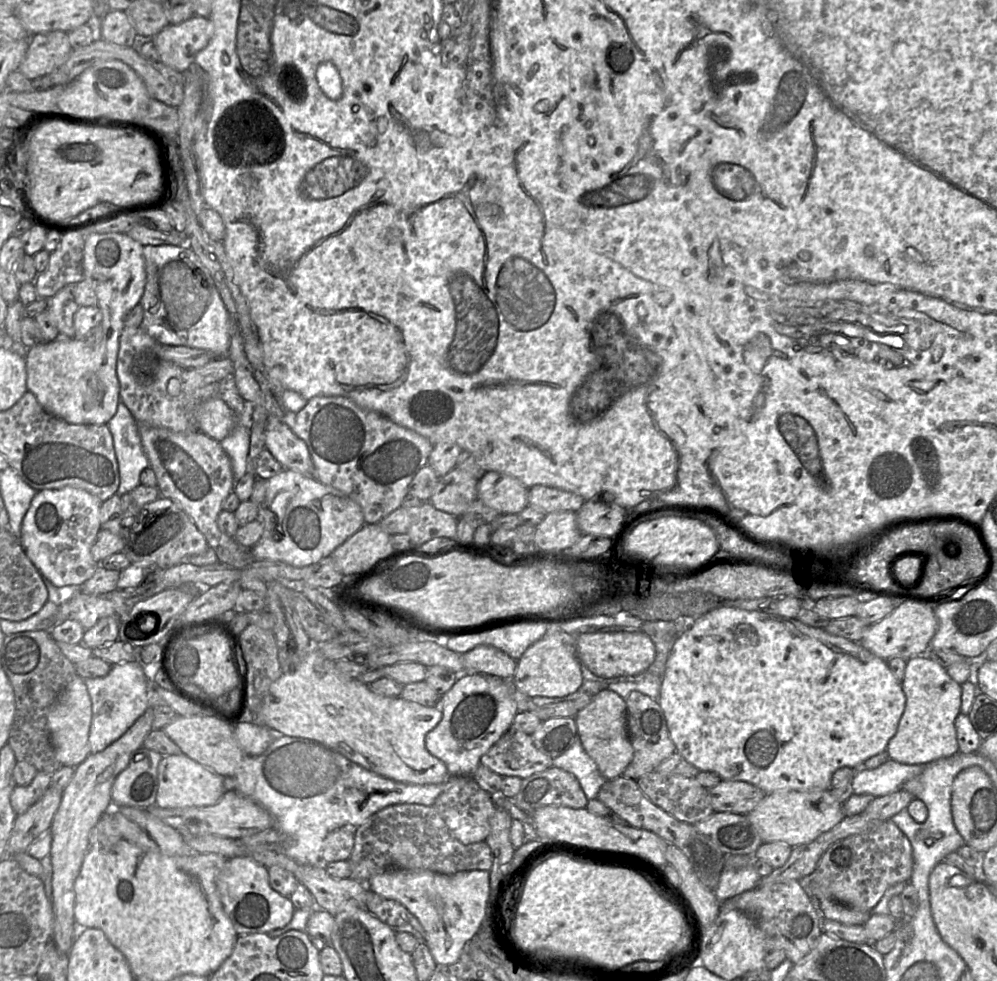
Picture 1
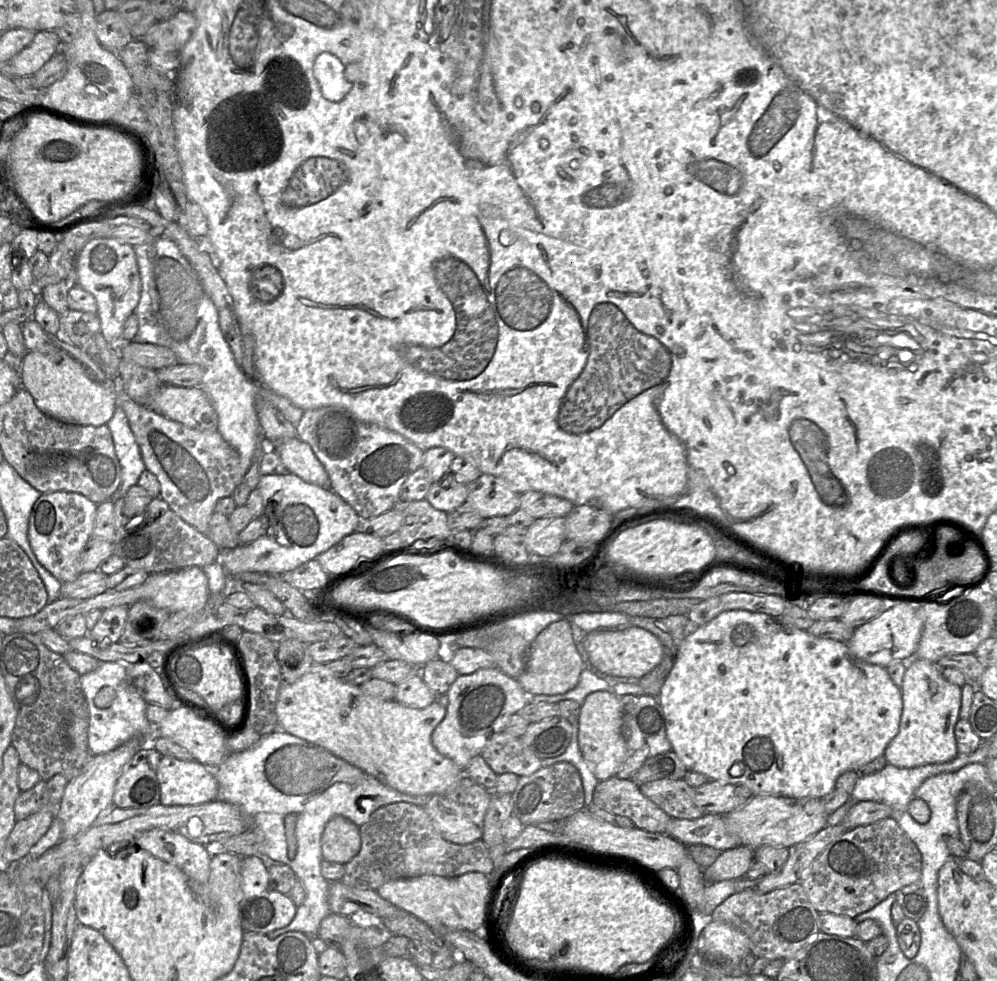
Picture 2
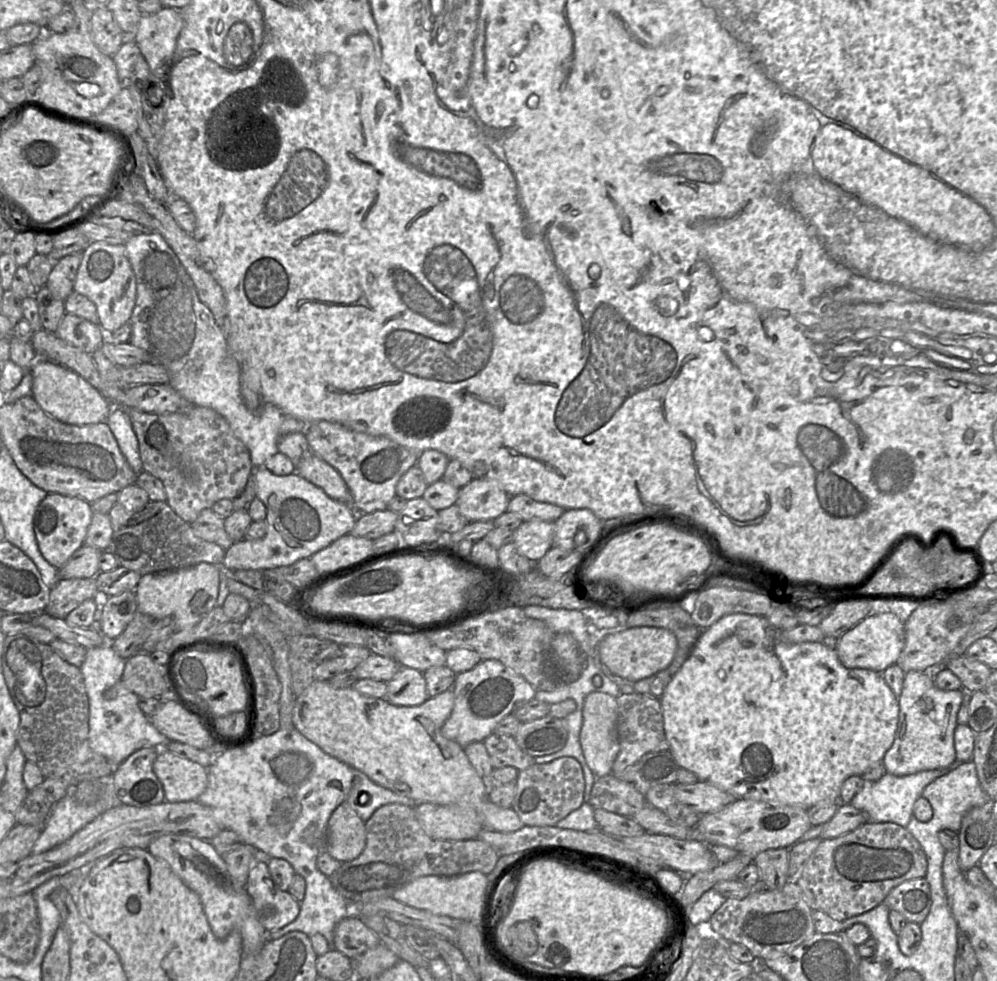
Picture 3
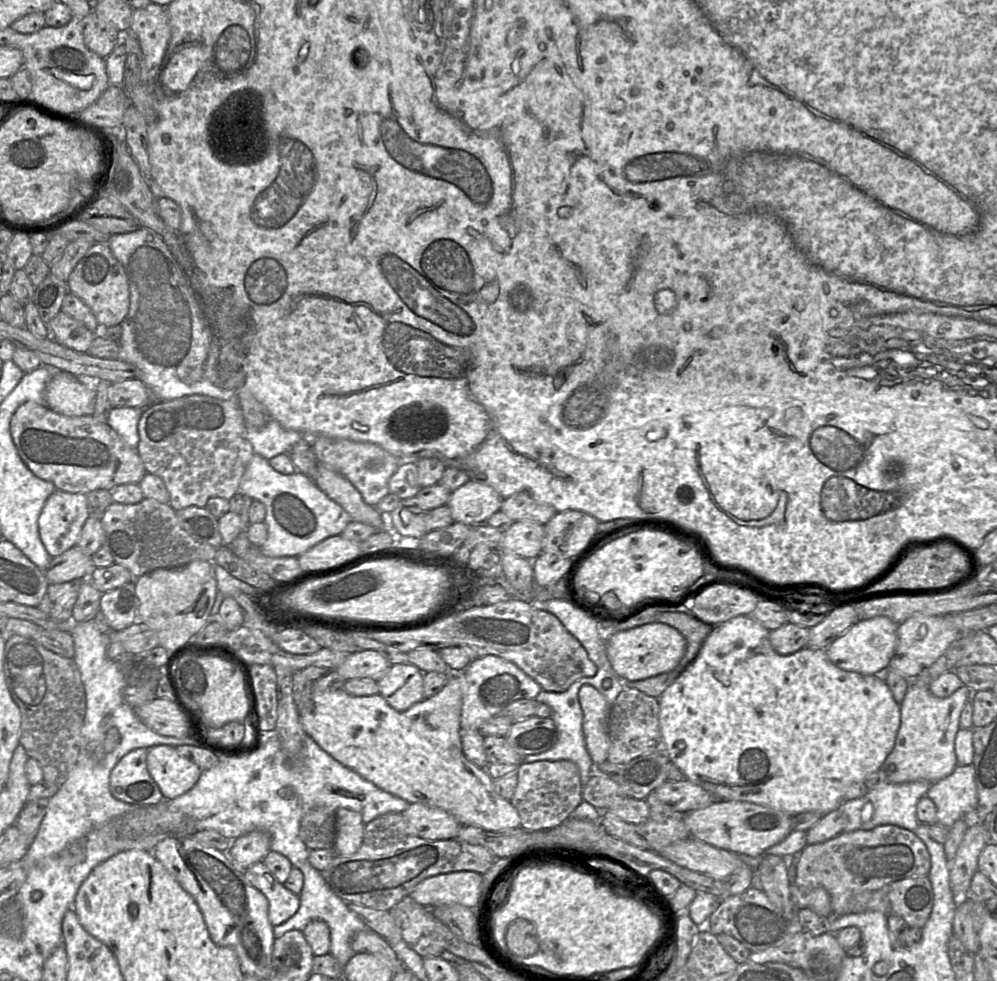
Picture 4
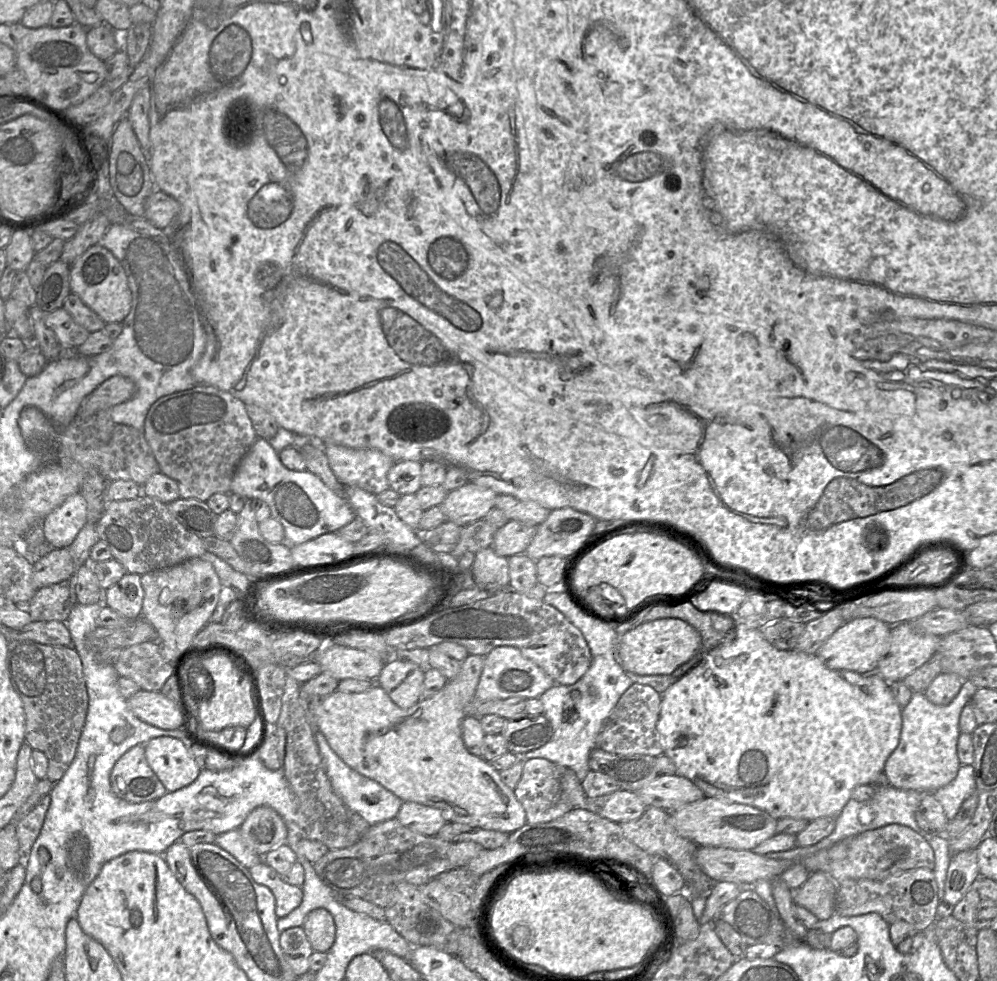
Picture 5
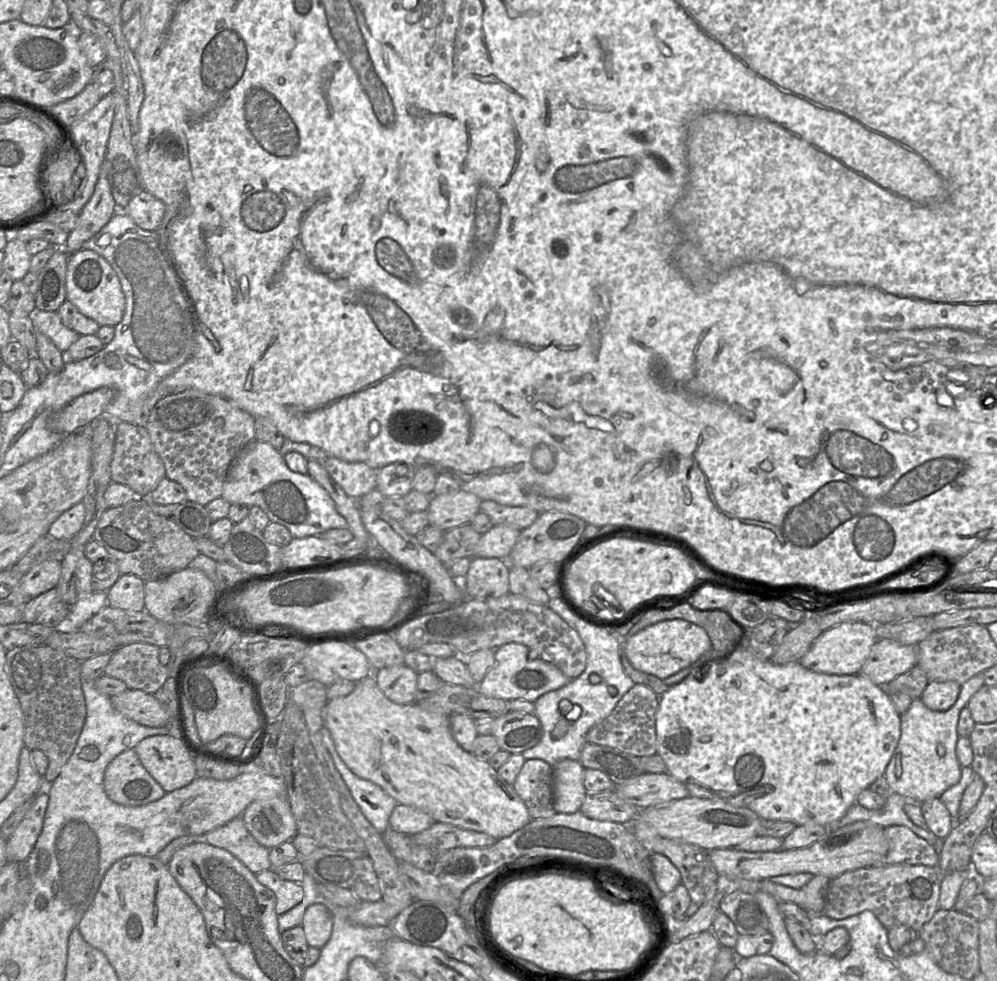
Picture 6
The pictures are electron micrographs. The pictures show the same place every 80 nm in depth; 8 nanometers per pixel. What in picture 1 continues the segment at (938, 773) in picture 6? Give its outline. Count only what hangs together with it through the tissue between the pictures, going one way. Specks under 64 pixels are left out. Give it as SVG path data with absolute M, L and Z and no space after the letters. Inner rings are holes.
M922 654L907 660L901 686L906 696L906 706L897 732L886 748L890 759L902 764L925 765L958 753L955 720L961 712L961 685L948 675L944 667Z

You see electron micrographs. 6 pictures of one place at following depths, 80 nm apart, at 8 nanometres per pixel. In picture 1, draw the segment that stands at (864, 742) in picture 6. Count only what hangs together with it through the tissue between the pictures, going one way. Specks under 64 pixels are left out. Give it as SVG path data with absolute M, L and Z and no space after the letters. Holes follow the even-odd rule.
M721 605L696 618L692 626L676 639L666 663L658 703L663 711L669 735L676 752L700 771L717 773L722 780L749 782L767 794L781 790L830 790L833 773L844 766L862 767L874 755L885 751L889 740L896 734L906 706L906 696L891 672L886 660L877 657L860 643L834 636L821 628L762 611L747 611Z

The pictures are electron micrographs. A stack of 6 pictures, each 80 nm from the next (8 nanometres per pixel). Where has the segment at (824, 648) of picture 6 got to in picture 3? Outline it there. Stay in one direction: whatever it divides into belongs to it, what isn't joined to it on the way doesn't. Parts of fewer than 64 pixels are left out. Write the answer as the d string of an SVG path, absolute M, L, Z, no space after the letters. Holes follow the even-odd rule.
M893 613L870 614L832 643L845 667L883 673L885 669L897 663L904 648L904 622Z

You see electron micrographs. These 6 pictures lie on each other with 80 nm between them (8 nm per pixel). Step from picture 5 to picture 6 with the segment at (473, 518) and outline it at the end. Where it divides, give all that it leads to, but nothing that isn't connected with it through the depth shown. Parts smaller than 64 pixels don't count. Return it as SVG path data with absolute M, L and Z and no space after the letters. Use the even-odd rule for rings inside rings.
M464 490L452 494L432 495L426 510L429 526L447 531L469 524L480 512L481 502L476 495Z

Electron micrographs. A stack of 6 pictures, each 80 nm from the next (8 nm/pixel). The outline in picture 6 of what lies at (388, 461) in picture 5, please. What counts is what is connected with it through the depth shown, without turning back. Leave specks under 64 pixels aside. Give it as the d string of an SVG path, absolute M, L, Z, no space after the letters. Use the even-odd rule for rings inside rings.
M323 455L323 465L330 477L354 500L376 489L378 470L363 462L346 462Z

